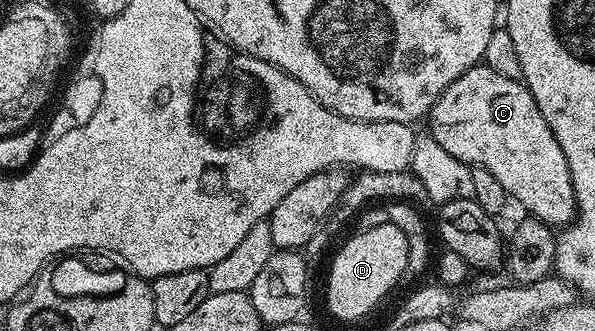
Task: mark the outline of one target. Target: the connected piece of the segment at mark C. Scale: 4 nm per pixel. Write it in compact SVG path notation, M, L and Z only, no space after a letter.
M484 63L469 68L439 99L433 104L431 136L443 151L455 155L464 165L486 169L499 179L503 191L525 208L530 217L537 217L552 227L564 227L576 218L577 200L571 183L571 171L567 167L567 159L563 155L563 147L559 147L559 139L551 135L551 127L547 127L547 119L543 119L543 111L539 111L539 103L531 95L524 81L507 79L507 75L499 75L499 71L491 71Z

